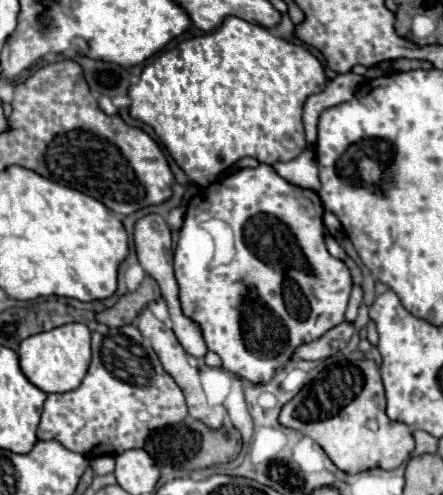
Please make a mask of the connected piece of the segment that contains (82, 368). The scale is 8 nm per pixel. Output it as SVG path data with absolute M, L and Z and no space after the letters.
M66 323L46 333L24 339L18 347L22 373L44 393L66 393L76 389L90 365L90 329L84 323Z

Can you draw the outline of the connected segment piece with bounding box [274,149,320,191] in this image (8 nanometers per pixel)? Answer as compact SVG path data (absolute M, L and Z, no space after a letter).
M304 149L296 159L288 162L278 162L274 165L276 173L284 177L286 181L300 185L304 189L316 189L320 187L318 183L318 167L316 167L316 157L312 149Z

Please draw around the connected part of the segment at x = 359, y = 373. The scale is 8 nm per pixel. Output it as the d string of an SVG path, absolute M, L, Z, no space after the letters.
M372 359L358 363L342 361L318 373L314 381L304 385L300 393L288 401L280 411L280 425L312 437L332 463L344 473L360 473L366 469L396 469L402 465L412 449L414 437L404 423L386 417L386 399L378 365Z

